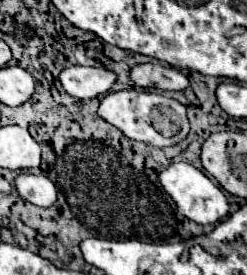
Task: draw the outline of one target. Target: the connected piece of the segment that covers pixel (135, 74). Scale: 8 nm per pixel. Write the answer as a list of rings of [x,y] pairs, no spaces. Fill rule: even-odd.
[[[144,63],[136,65],[130,71],[132,81],[142,89],[160,89],[160,91],[184,91],[190,81],[184,73],[174,67],[164,67],[160,63]]]

